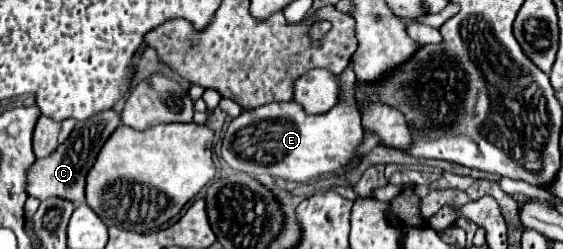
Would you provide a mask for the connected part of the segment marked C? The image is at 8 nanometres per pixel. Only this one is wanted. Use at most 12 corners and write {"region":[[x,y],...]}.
{"region":[[113,110],[77,122],[27,170],[27,196],[85,202],[85,176],[121,124]]}

